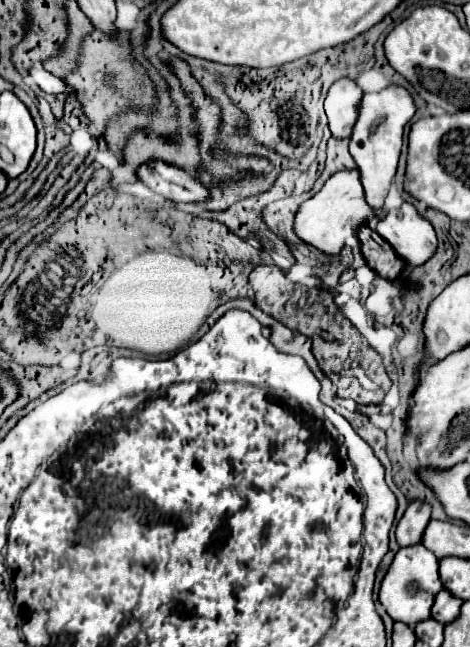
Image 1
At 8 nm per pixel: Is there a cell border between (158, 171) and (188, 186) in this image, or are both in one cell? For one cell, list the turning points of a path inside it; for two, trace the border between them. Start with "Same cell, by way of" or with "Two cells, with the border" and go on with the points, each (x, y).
Same cell, by way of (188, 185)

